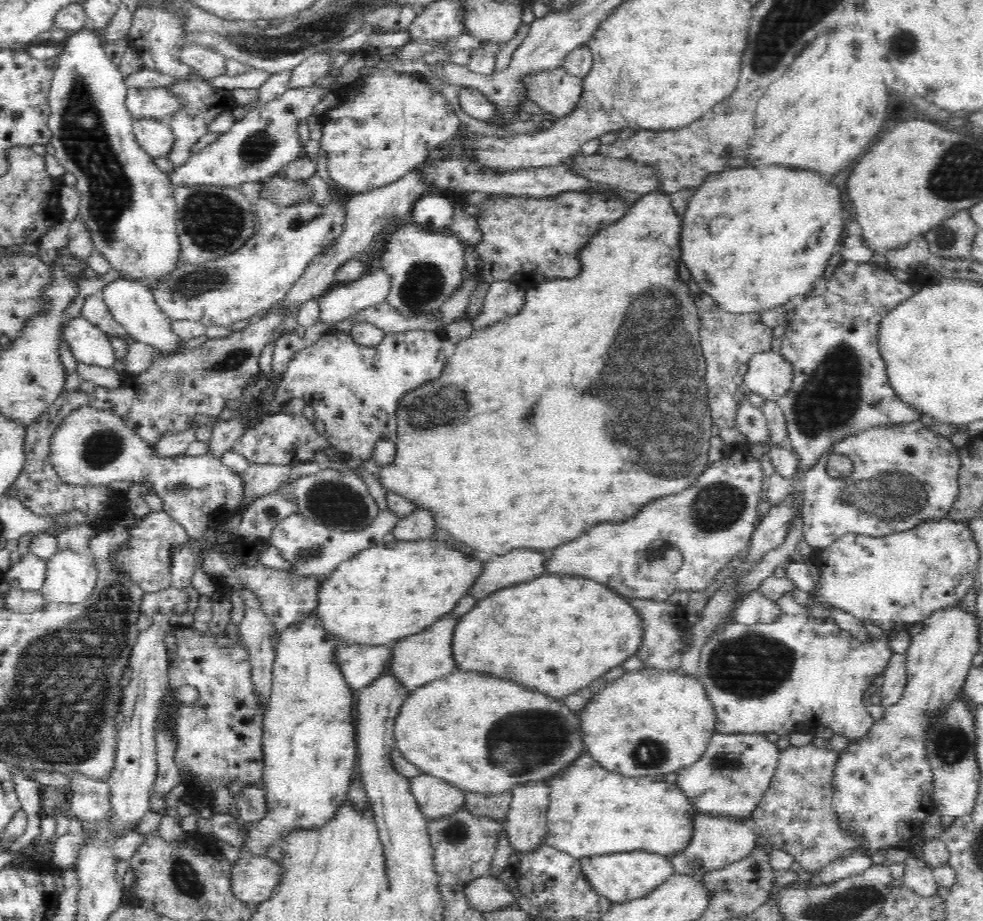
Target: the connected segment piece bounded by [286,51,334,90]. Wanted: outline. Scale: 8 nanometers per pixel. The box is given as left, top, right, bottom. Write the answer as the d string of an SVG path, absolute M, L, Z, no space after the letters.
M325 51L305 58L292 69L286 88L292 90L306 88L306 86L312 86L318 79L333 73L332 59L333 57L327 56Z

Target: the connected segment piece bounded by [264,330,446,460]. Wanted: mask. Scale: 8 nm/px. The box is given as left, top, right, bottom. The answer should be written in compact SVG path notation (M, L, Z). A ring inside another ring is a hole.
M407 330L388 333L375 347L358 344L350 336L328 335L326 332L314 344L299 350L290 360L283 378L276 384L274 400L264 414L276 413L289 400L302 398L315 410L316 419L323 421L325 437L348 456L368 460L379 440L396 440L396 407L401 398L428 380L436 379L444 369L446 357L441 349L443 334L439 331Z

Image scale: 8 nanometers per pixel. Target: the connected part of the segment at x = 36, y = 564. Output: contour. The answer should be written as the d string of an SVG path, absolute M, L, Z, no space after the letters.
M31 552L10 564L3 574L3 580L13 588L33 591L39 594L45 577L45 561Z

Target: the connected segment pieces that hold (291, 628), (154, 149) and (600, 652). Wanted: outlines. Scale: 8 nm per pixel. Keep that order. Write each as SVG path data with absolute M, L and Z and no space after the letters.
M316 610L306 613L277 632L275 659L272 663L271 691L263 721L263 754L265 801L268 814L260 822L245 823L244 852L250 856L266 857L266 850L280 836L294 827L319 827L324 824L346 798L355 773L357 745L352 725L352 689L338 665L336 650L342 639L324 627Z
M134 118L133 133L136 142L153 159L161 156L168 157L172 146L174 146L175 136L169 121L166 119Z
M540 575L532 580L504 587L480 600L474 610L458 618L452 639L456 669L492 672L540 688L548 696L568 696L604 672L637 655L645 626L639 610L628 598L600 581L576 575Z

